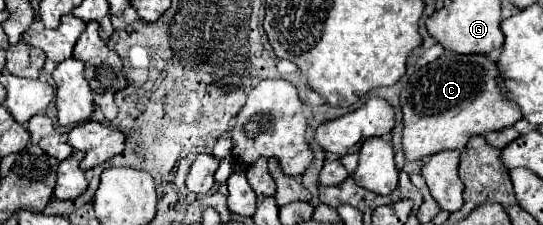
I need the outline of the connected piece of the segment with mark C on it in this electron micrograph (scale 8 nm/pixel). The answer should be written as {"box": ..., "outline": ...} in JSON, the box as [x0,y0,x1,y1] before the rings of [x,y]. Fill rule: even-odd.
{"box":[401,54,523,160],"outline":[[[443,54],[433,64],[419,68],[409,84],[401,90],[401,108],[403,108],[403,150],[405,158],[421,160],[425,156],[433,156],[443,150],[465,150],[467,140],[471,136],[485,134],[489,130],[501,130],[513,126],[523,118],[521,108],[507,98],[507,94],[499,86],[501,70],[495,60],[487,54]]]}

